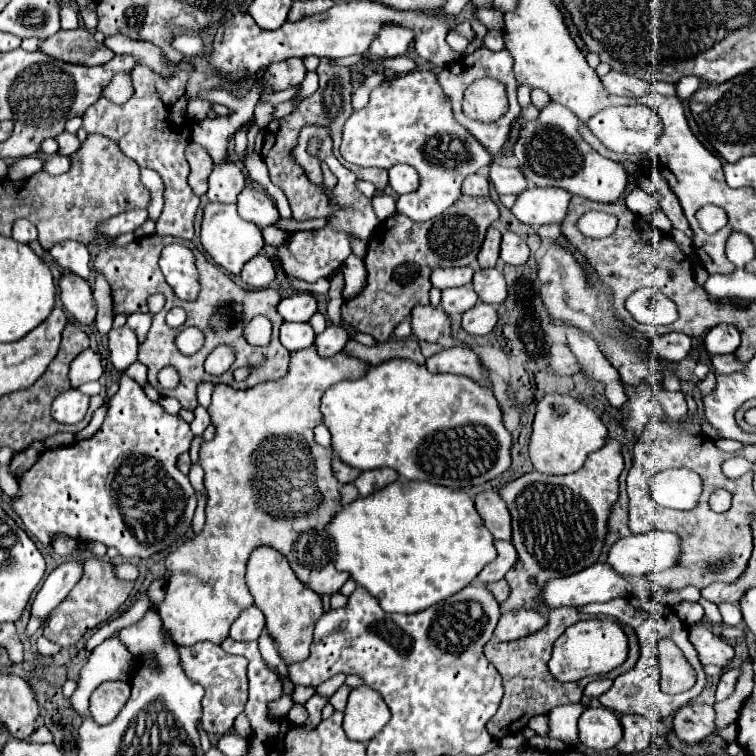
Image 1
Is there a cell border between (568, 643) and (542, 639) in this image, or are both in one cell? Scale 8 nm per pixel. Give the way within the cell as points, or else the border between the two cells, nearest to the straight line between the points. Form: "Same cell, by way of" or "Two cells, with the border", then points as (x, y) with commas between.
Two cells, with the border (549, 668), (548, 662), (550, 661), (555, 641), (563, 635), (563, 632), (569, 626), (585, 621)

